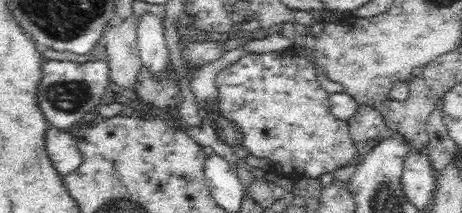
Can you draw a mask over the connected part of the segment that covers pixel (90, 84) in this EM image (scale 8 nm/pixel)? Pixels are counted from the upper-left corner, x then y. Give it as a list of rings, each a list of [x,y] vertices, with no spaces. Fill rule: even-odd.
[[[43,59],[42,78],[35,93],[37,106],[46,121],[63,130],[77,123],[86,112],[96,111],[109,80],[110,69],[105,59],[84,63]]]

